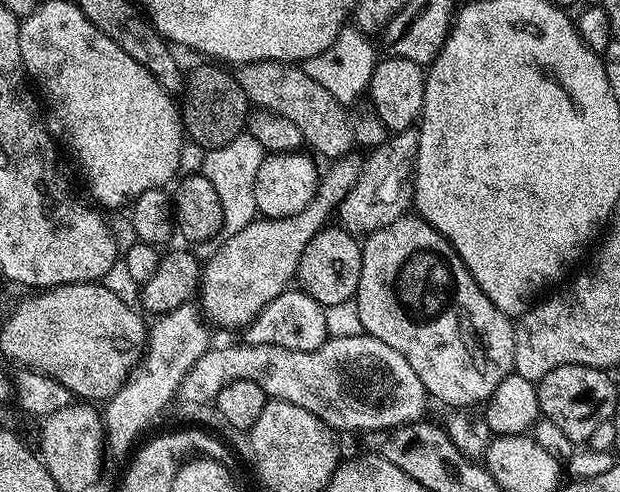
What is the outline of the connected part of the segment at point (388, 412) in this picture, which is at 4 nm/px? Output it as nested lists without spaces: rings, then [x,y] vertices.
[[[366,333],[353,337],[328,338],[316,351],[285,349],[281,345],[253,345],[246,341],[232,347],[212,345],[195,362],[181,381],[178,402],[187,407],[214,404],[217,393],[233,381],[257,381],[271,399],[284,399],[325,421],[336,432],[384,431],[424,418],[429,404],[421,377],[413,373],[413,365],[389,349],[385,341],[377,341]]]

